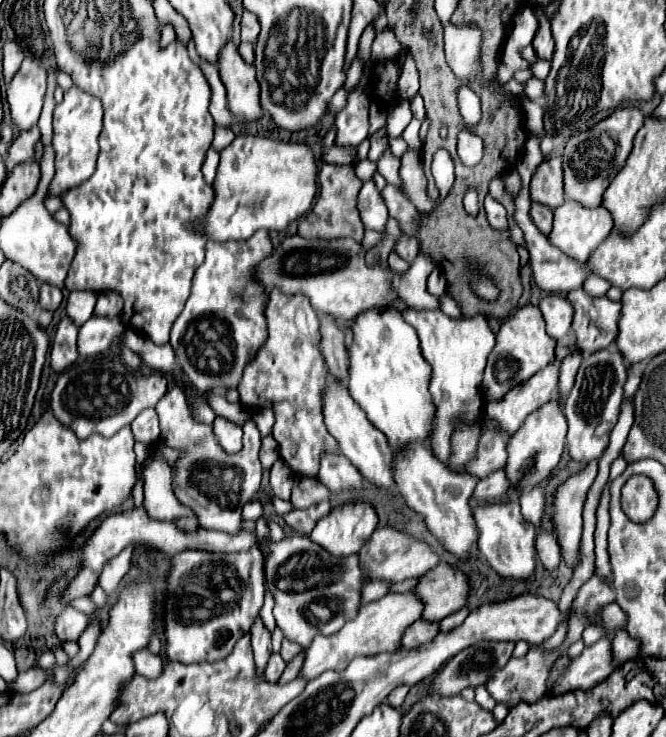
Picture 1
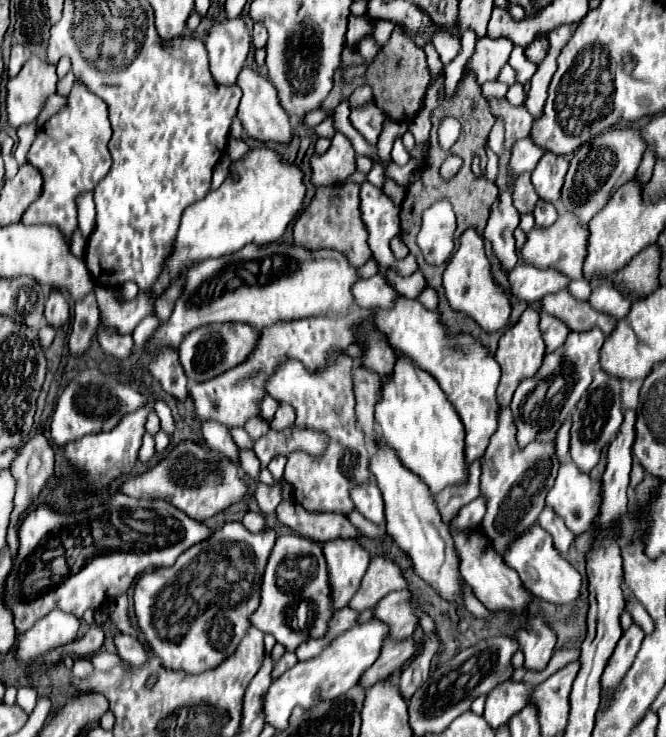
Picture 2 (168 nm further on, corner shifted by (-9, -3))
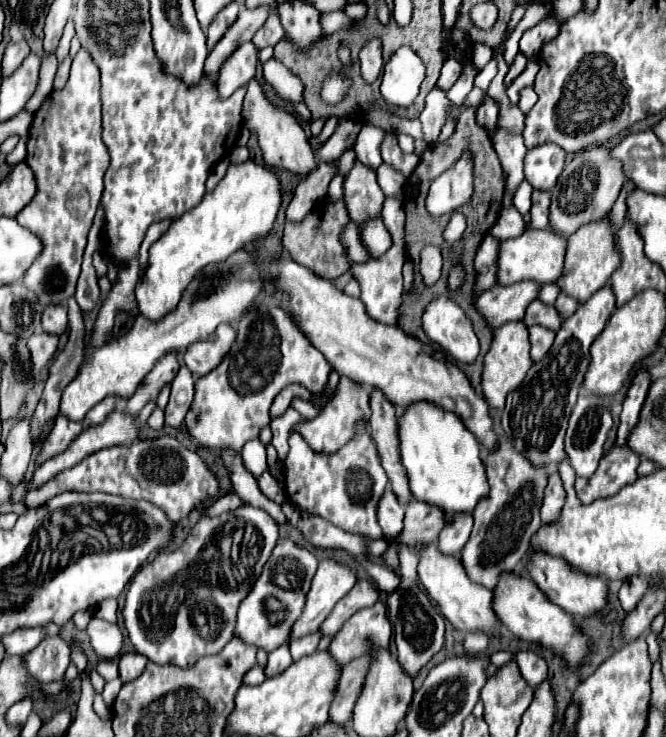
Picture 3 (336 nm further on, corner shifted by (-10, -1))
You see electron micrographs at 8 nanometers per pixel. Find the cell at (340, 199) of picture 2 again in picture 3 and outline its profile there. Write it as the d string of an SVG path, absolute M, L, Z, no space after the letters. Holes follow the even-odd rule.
M339 200L335 204L333 202L323 202L303 222L299 222L299 224L287 222L285 224L283 248L287 248L287 252L291 254L291 258L297 264L307 266L317 276L329 278L333 282L335 278L339 278L341 274L345 274L349 270L345 248L339 242L339 234L345 228L347 222L349 222L349 214L347 214L347 208L345 208L343 200Z

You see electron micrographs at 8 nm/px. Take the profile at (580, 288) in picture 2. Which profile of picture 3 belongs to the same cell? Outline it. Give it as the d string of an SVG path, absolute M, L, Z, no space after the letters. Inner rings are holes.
M543 284L537 298L539 298L543 304L551 306L551 304L557 300L557 296L559 296L559 290L557 290L557 288L559 288L557 284Z

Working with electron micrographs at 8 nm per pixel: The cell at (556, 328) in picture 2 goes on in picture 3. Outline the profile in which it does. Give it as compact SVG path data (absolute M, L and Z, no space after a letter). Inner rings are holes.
M531 326L529 328L529 342L531 342L531 360L533 360L533 364L543 360L543 356L551 348L553 340L555 340L555 332L551 332L547 328L541 328L541 326Z

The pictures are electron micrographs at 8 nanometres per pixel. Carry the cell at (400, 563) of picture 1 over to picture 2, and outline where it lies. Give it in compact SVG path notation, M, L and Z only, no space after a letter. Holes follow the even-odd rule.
M374 556L370 562L370 568L366 576L362 578L362 584L348 606L356 610L366 610L376 606L386 594L394 590L404 590L408 586L406 576L402 574L402 568L386 558L386 556Z

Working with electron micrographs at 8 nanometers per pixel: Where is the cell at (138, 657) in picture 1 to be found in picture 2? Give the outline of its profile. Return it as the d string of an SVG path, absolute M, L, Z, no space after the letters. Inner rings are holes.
M118 634L114 638L114 642L116 642L116 654L120 656L122 662L126 662L130 666L136 666L136 668L142 666L142 664L146 664L148 650L138 640L134 640L128 634Z

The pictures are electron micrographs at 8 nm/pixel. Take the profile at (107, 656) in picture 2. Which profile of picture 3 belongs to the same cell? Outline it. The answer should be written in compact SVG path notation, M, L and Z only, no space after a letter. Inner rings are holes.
M103 660L103 662L97 666L97 672L99 672L105 680L115 680L115 678L119 678L117 660Z

